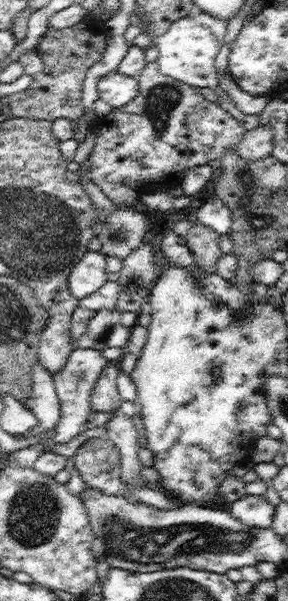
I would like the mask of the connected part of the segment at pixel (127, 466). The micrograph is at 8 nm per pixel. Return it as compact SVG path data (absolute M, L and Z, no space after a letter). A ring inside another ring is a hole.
M114 412L114 416L104 424L104 430L108 434L108 440L114 444L114 450L120 458L120 478L122 482L128 482L128 486L148 486L140 476L140 462L136 458L138 442L136 432L132 428L130 416Z

